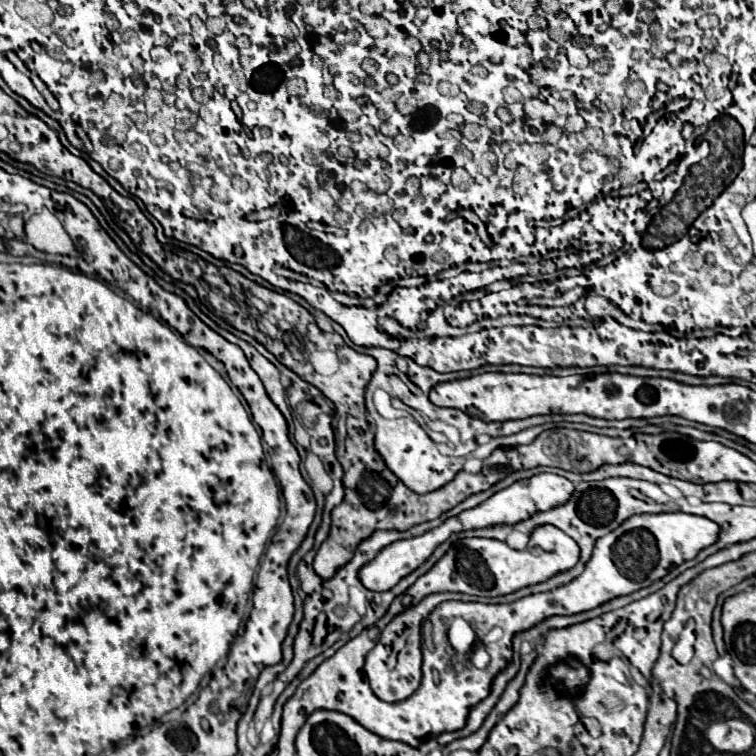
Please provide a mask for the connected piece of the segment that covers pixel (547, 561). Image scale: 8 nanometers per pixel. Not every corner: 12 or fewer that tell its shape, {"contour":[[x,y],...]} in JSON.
{"contour":[[555,526],[525,550],[465,538],[407,590],[495,598],[579,562]]}

